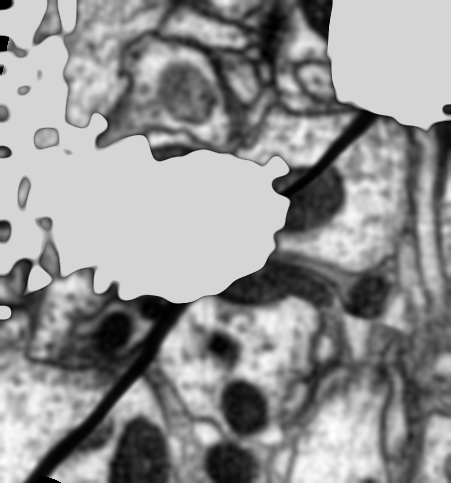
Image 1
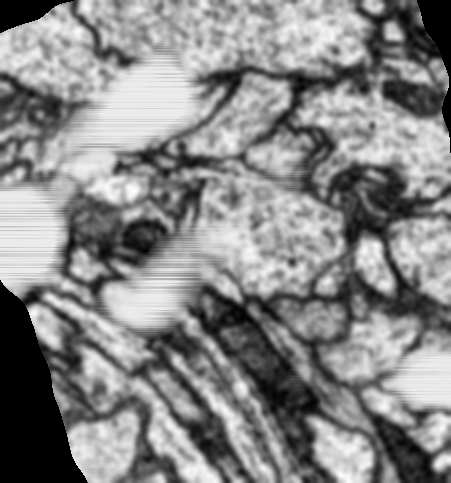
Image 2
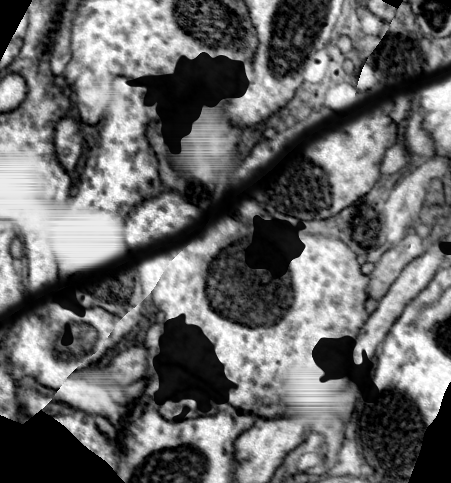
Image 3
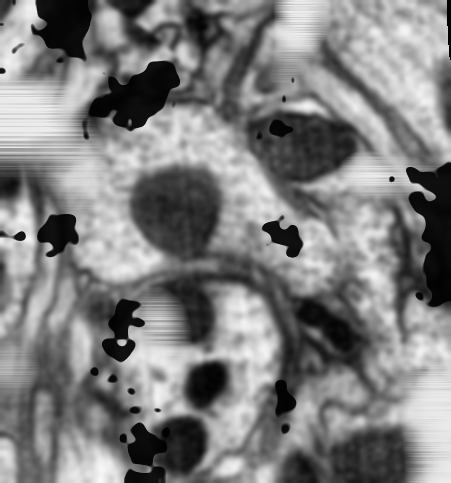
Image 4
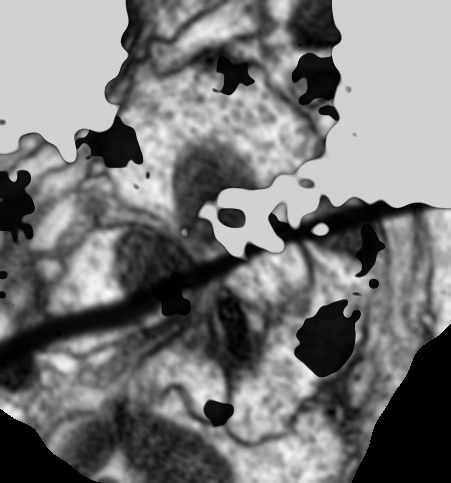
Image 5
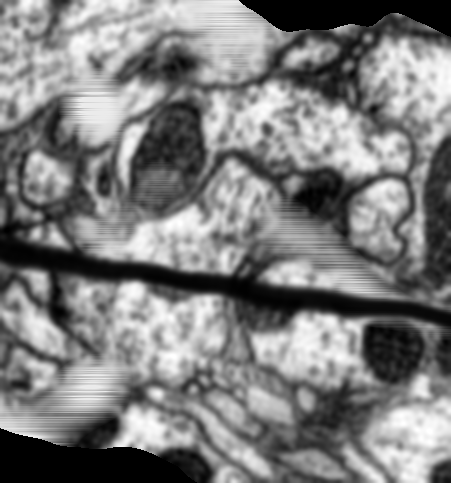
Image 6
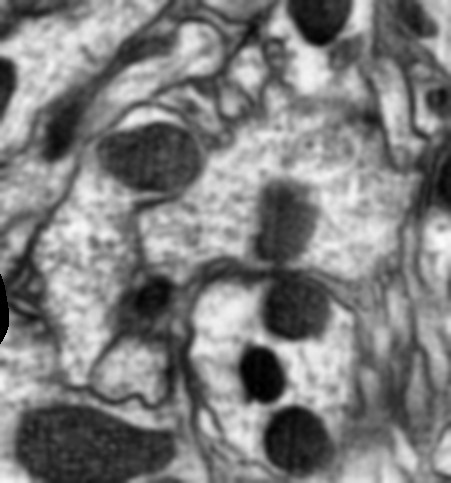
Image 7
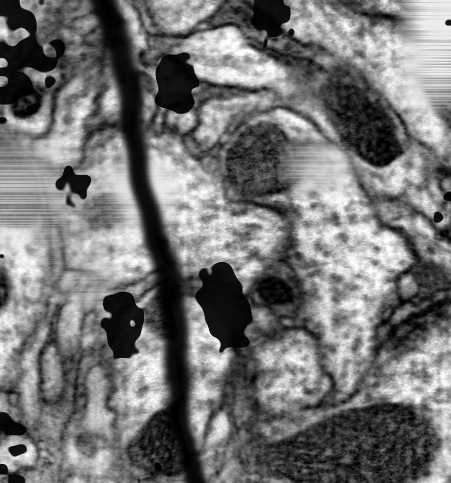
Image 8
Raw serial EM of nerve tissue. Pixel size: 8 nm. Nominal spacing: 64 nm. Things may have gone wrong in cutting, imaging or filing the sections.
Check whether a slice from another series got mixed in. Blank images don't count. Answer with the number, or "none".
2

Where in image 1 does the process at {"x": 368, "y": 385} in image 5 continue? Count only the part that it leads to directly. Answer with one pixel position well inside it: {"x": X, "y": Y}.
{"x": 8, "y": 289}

